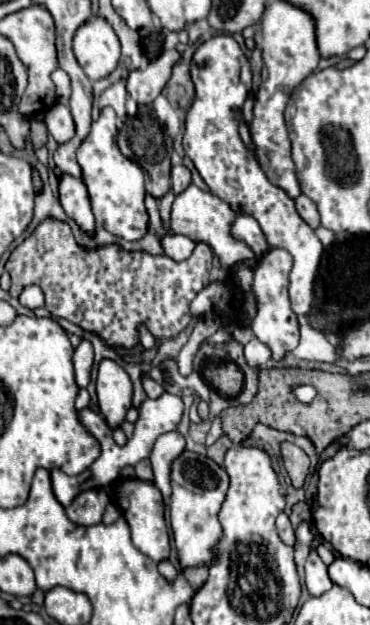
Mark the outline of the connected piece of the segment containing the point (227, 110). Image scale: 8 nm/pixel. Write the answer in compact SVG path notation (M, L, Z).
M218 34L200 44L196 50L192 66L192 82L196 86L196 98L186 114L186 132L184 132L184 150L186 156L194 162L196 170L220 200L224 200L236 214L246 214L258 220L264 236L272 248L284 248L294 258L294 268L290 272L290 300L296 314L312 312L312 284L318 272L318 264L324 252L324 246L314 236L314 230L298 216L294 200L286 196L284 190L274 186L252 152L246 150L238 134L236 110L242 108L244 100L250 94L252 70L250 62L244 56L240 44L232 34Z

